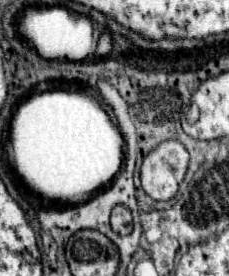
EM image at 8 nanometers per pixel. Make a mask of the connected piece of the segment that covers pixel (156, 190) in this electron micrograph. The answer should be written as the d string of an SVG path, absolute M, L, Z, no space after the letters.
M178 140L162 142L142 162L142 190L152 200L170 200L184 180L188 158L188 150Z

